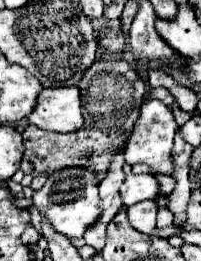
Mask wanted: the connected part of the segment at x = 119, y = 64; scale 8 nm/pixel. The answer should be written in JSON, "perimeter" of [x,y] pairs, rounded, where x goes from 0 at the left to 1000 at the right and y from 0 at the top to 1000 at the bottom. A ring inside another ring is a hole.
{"perimeter":[[[517,226],[517,234],[478,234],[448,264],[428,264],[418,295],[398,303],[398,372],[408,372],[408,433],[418,433],[418,487],[358,510],[249,510],[249,502],[209,502],[179,494],[169,479],[139,479],[129,502],[109,510],[119,525],[119,617],[109,617],[109,655],[149,663],[149,670],[259,670],[269,655],[328,648],[328,640],[428,640],[448,655],[468,655],[488,670],[478,709],[498,709],[498,693],[527,678],[557,594],[587,586],[627,533],[657,510],[657,487],[697,441],[697,402],[716,395],[716,364],[726,364],[726,303],[697,272],[677,272],[627,226]],[[438,318],[527,318],[507,341],[478,341]]]}

